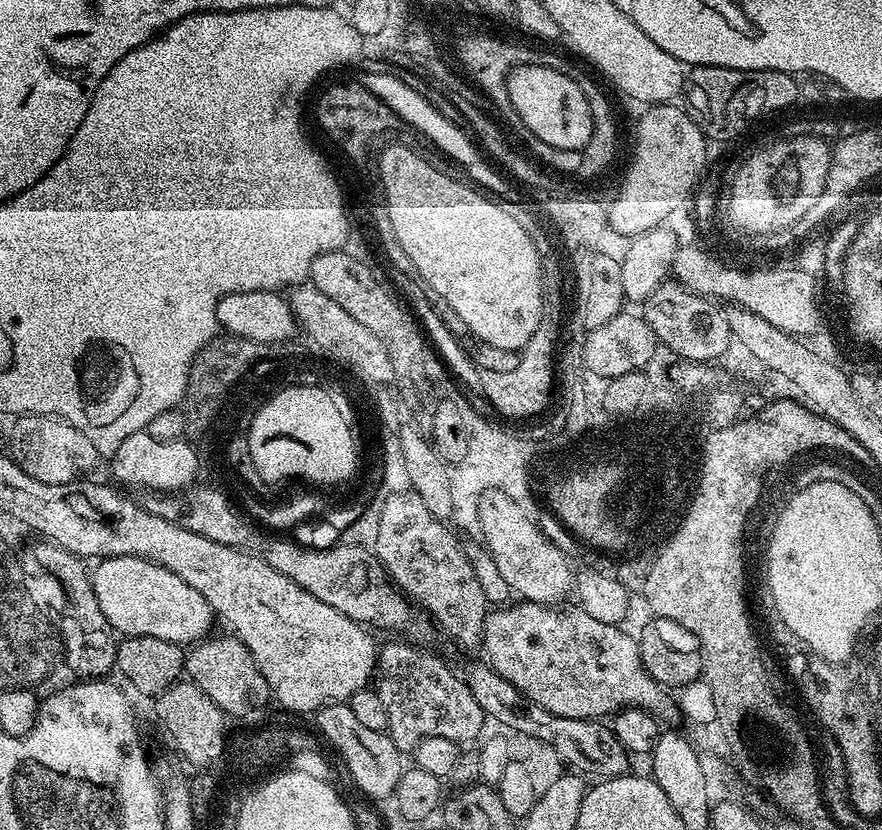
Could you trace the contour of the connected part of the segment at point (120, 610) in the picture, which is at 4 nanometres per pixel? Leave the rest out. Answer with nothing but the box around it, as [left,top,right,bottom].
[91,556,214,646]

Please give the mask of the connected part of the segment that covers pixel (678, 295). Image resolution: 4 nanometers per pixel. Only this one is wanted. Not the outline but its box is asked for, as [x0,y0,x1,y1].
[642,278,731,364]

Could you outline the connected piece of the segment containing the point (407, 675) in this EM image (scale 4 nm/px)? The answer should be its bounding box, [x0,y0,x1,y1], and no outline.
[374,642,485,754]

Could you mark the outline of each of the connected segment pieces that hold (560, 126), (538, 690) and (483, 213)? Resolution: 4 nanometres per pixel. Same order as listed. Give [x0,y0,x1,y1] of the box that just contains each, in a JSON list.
[[507,65,592,151],[482,602,662,720],[383,148,542,353]]

